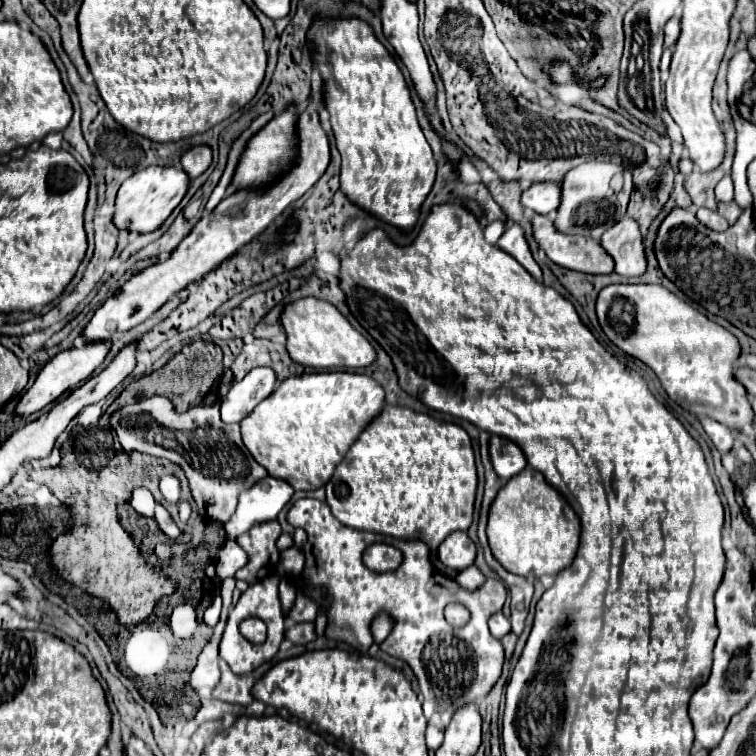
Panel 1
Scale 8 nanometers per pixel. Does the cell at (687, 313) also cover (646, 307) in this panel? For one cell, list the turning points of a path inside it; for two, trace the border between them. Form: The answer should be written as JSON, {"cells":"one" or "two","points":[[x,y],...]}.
{"cells":"one","points":[[666,317]]}

